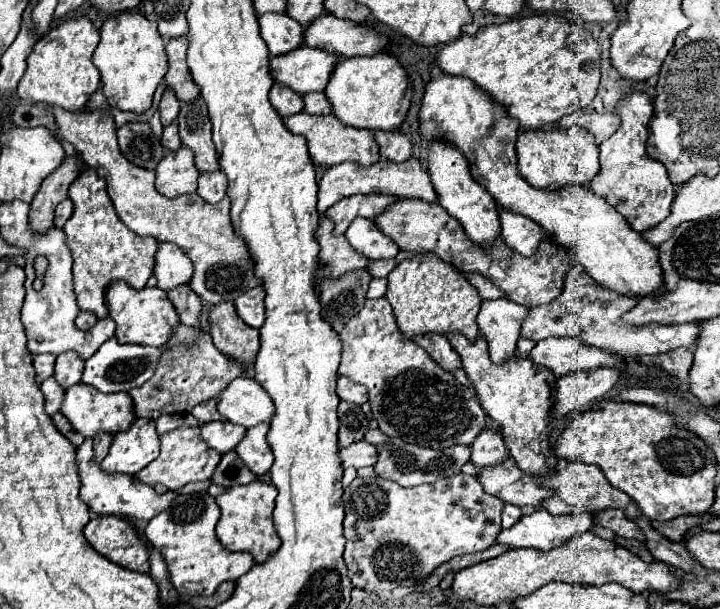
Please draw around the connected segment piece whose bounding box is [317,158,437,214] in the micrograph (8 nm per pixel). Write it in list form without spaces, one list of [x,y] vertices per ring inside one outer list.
[[[409,158],[403,164],[395,164],[389,160],[379,160],[377,164],[365,168],[355,162],[341,162],[331,168],[327,168],[319,180],[319,202],[317,210],[319,214],[325,214],[327,208],[331,208],[335,202],[353,196],[353,194],[393,194],[401,198],[421,198],[427,202],[435,202],[437,194],[431,186],[431,180],[427,172],[421,168],[421,162],[415,158]]]

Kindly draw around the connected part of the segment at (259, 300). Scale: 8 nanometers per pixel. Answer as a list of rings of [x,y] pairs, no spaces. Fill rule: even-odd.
[[[257,286],[257,288],[241,294],[235,300],[237,314],[251,328],[261,328],[261,324],[265,320],[265,304],[263,304],[263,298],[265,298],[265,290],[261,290],[261,286]]]

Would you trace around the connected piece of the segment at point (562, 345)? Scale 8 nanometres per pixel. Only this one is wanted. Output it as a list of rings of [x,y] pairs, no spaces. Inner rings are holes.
[[[545,338],[533,346],[529,358],[535,364],[547,366],[555,376],[569,374],[571,370],[591,370],[593,366],[601,366],[601,362],[613,362],[613,366],[627,370],[627,366],[607,350],[589,346],[581,342],[581,338]]]

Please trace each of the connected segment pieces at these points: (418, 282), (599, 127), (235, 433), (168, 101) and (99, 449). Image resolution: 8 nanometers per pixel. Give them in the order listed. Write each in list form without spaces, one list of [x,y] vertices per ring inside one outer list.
[[[419,254],[413,260],[403,260],[389,276],[385,298],[393,306],[393,316],[399,332],[405,340],[413,340],[421,334],[451,334],[459,332],[469,342],[479,336],[475,316],[481,306],[481,296],[469,280],[459,274],[451,264],[443,262],[435,254]]]
[[[579,110],[579,112],[573,112],[571,116],[565,116],[557,122],[559,128],[571,128],[573,124],[579,124],[579,126],[585,126],[587,130],[591,130],[595,134],[595,140],[597,144],[601,144],[603,140],[607,140],[621,124],[619,116],[617,114],[593,114],[593,112],[585,112],[585,110]]]
[[[209,422],[201,426],[201,438],[221,454],[235,450],[235,446],[243,440],[245,432],[247,432],[245,426],[233,422]]]
[[[167,88],[163,98],[161,98],[159,114],[161,114],[161,124],[163,126],[169,126],[179,114],[179,100],[177,100],[177,96],[175,96],[175,92],[171,88]]]
[[[101,432],[101,434],[97,434],[97,436],[93,438],[93,452],[95,452],[93,462],[99,464],[99,462],[107,456],[109,446],[111,446],[111,440],[113,440],[113,436],[111,436],[111,434],[105,434],[105,432]]]

